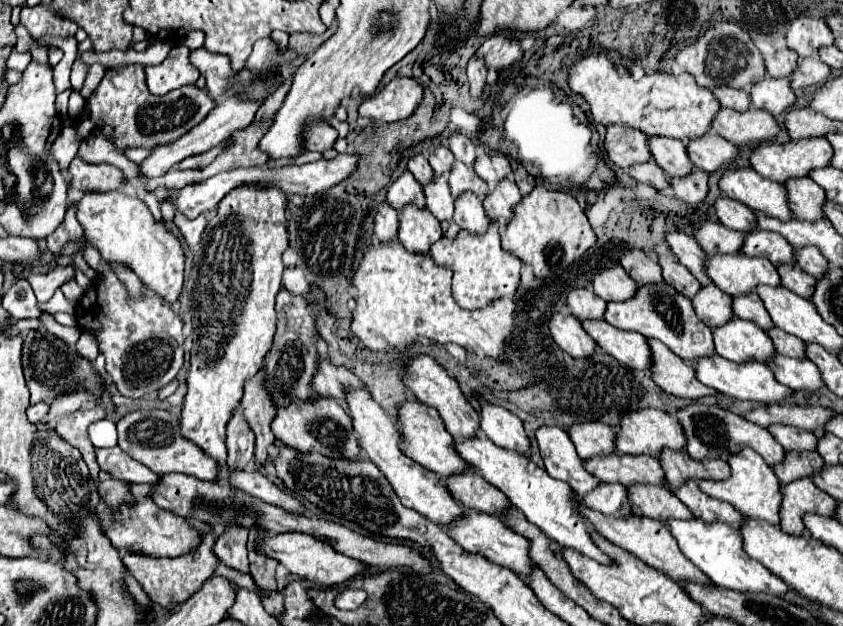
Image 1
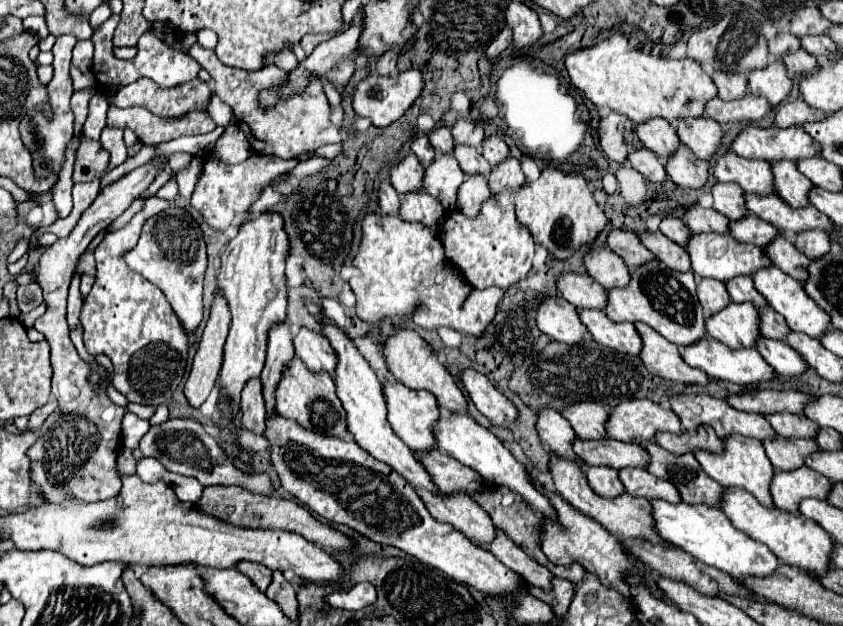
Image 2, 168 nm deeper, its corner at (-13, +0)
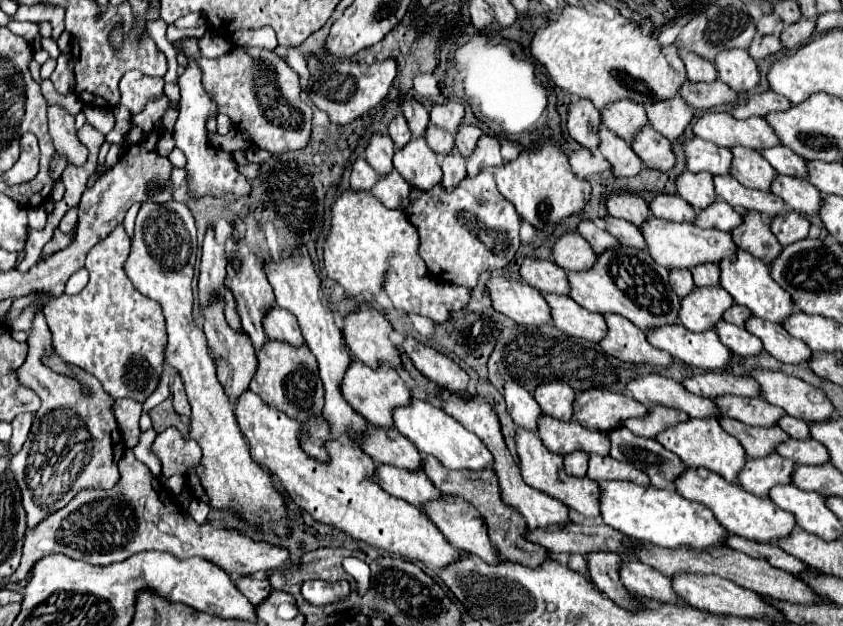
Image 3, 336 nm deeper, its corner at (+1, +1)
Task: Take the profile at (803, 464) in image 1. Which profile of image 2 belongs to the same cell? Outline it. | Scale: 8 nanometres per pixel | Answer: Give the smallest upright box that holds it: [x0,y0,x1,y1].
[763,436,819,470]

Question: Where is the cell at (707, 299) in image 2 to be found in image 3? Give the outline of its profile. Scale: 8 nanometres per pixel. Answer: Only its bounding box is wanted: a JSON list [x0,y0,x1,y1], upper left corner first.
[669,269,695,297]

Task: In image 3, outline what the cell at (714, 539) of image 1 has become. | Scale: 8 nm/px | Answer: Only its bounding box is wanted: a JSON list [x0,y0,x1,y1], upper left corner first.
[597,481,727,551]

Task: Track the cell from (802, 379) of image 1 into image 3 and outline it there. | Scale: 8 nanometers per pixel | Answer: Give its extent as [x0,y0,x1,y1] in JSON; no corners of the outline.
[715,319,763,357]

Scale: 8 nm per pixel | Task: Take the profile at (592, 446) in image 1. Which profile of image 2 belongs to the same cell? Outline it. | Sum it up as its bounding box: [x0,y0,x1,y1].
[563,402,609,440]

